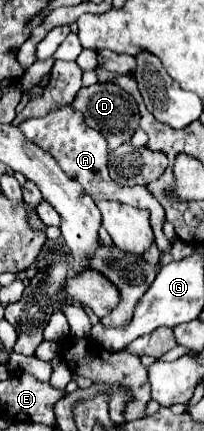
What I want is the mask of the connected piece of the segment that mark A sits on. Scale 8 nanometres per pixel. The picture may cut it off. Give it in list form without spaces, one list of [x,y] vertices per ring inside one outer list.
[[[68,105],[66,109],[58,109],[58,113],[46,115],[42,119],[28,119],[24,123],[20,123],[20,131],[36,145],[40,145],[44,151],[52,153],[52,157],[58,161],[58,165],[64,169],[64,173],[68,173],[74,181],[78,181],[84,191],[94,197],[94,201],[100,199],[112,199],[112,201],[120,201],[120,203],[128,203],[134,205],[138,209],[148,209],[150,211],[150,225],[154,231],[154,239],[160,247],[160,251],[166,251],[170,241],[164,237],[162,225],[166,221],[164,217],[164,207],[150,195],[150,191],[146,187],[122,187],[118,183],[114,183],[108,175],[108,147],[106,141],[100,133],[86,129],[84,119]]]

